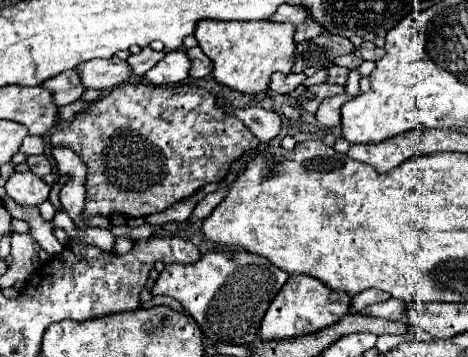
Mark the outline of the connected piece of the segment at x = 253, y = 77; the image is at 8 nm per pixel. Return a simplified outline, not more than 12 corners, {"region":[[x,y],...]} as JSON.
{"region":[[200,21],[212,77],[264,99],[290,73],[294,29],[272,21]]}

